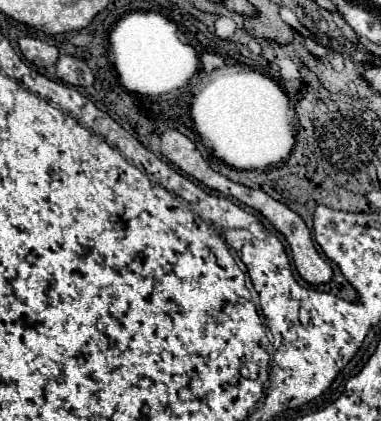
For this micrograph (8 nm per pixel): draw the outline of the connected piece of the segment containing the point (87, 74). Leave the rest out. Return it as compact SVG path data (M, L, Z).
M65 53L59 57L55 69L57 69L57 77L63 83L73 85L73 87L89 87L95 81L95 77L93 77L91 69L87 67L87 63L83 63L81 59L69 57Z

